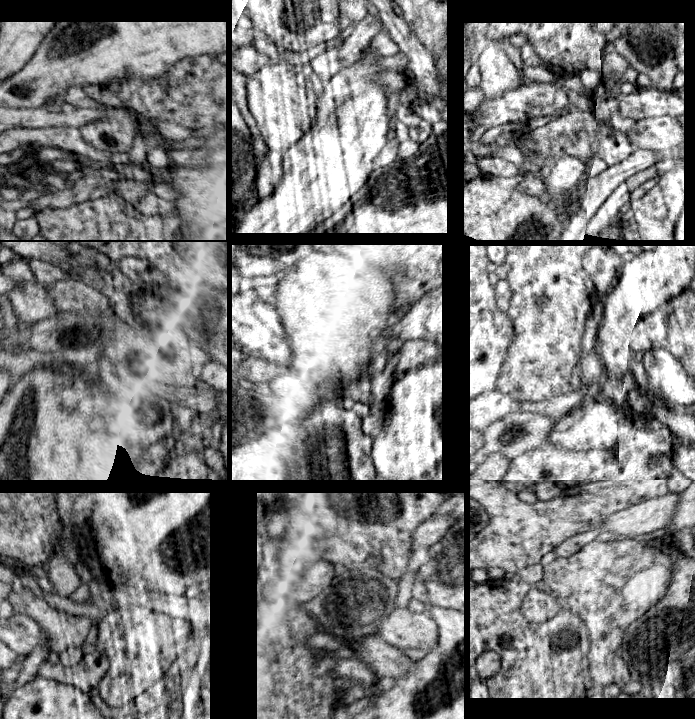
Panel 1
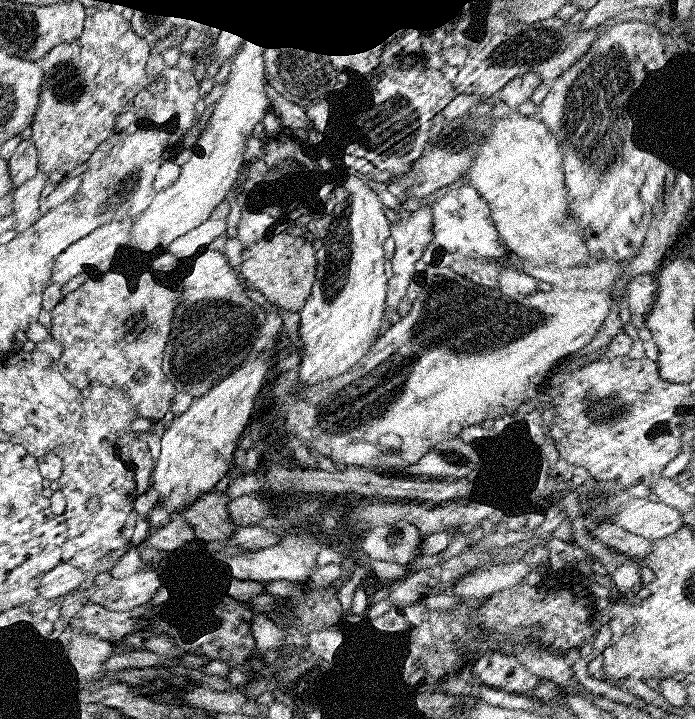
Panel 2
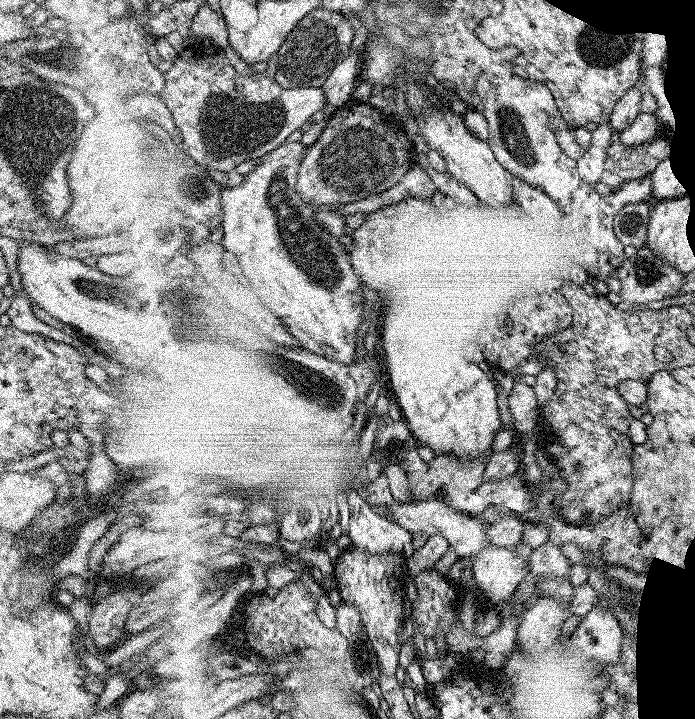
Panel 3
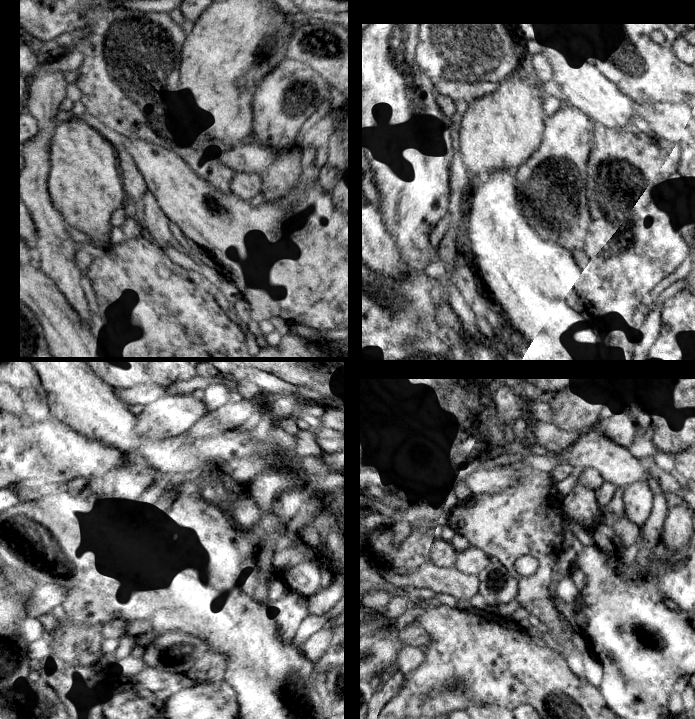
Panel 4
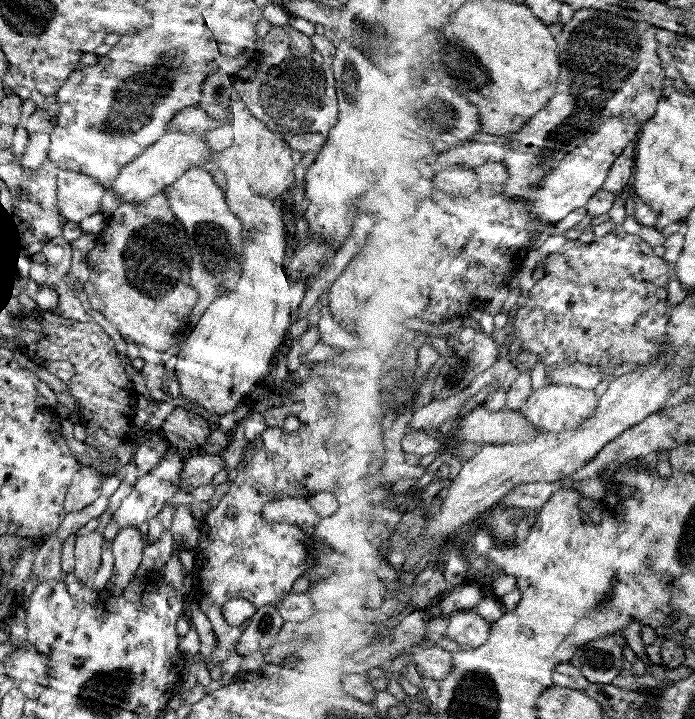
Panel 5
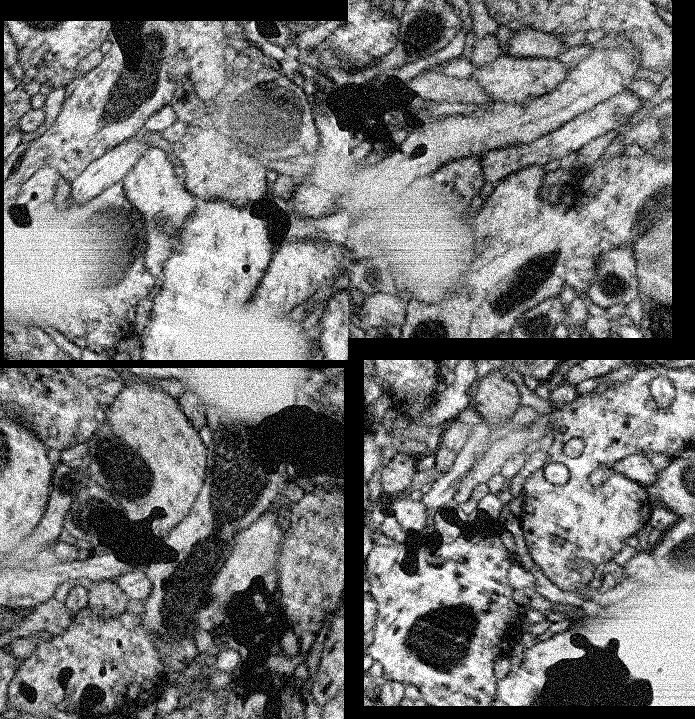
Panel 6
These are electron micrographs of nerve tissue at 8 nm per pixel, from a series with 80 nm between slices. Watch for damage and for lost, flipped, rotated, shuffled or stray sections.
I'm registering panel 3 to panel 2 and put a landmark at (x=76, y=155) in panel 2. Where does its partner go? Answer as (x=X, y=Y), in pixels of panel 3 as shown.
(x=570, y=107)

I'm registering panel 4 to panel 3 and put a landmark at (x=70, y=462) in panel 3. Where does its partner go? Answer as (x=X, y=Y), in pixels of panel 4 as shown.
(x=207, y=389)

